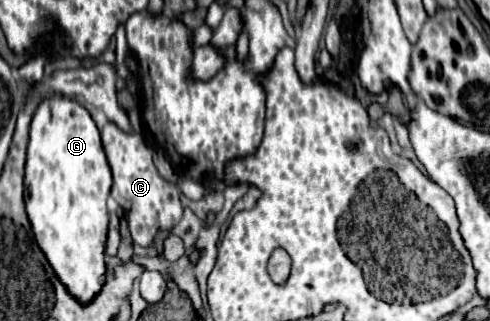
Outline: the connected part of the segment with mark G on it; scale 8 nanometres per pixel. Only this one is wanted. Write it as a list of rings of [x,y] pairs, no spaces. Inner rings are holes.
[[[63,95],[45,97],[31,121],[31,135],[27,147],[27,165],[25,165],[25,205],[27,215],[33,227],[37,245],[49,259],[53,271],[61,283],[69,289],[73,297],[81,303],[89,303],[101,289],[105,281],[105,239],[107,239],[107,207],[105,201],[111,191],[111,169],[103,151],[99,129],[91,113],[79,105],[75,99]]]

